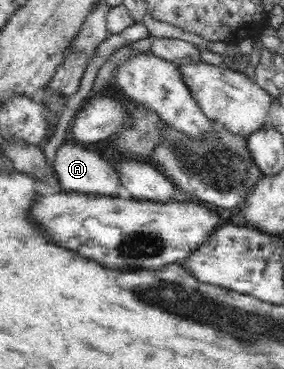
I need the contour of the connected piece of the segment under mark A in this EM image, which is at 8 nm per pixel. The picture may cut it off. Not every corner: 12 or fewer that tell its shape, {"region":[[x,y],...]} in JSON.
{"region":[[64,138],[53,169],[62,191],[115,196],[98,152]]}

